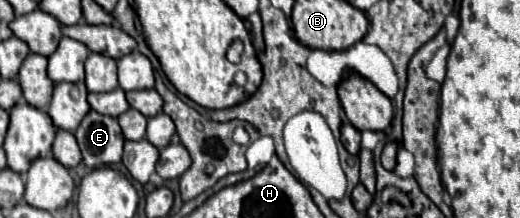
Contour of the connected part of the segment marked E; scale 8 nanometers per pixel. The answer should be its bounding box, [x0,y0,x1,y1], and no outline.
[75,111,125,169]

